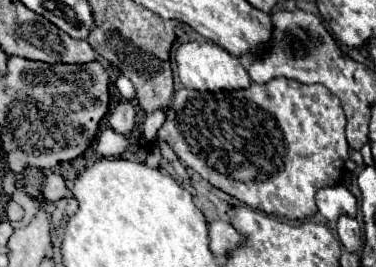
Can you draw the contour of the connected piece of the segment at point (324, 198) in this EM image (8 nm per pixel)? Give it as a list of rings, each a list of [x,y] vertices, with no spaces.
[[[345,185],[319,189],[315,201],[319,201],[319,213],[329,221],[337,221],[341,215],[355,217],[359,206],[355,195]]]

